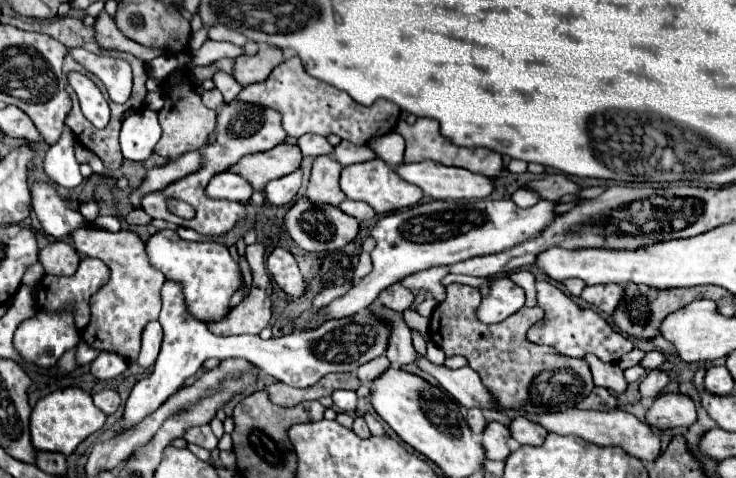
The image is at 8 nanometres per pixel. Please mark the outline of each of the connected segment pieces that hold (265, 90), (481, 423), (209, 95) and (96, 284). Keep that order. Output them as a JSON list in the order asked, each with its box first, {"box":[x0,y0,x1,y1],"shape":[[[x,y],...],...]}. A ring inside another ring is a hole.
[{"box":[238,56,400,144],"shape":[[[298,56],[288,58],[286,62],[276,66],[264,82],[246,86],[238,94],[238,100],[254,102],[254,104],[278,110],[282,114],[284,130],[294,138],[300,138],[302,134],[308,134],[308,132],[320,134],[320,136],[338,134],[342,140],[348,140],[352,144],[366,144],[370,138],[382,136],[382,134],[388,134],[390,130],[394,130],[394,126],[400,118],[400,106],[394,102],[376,100],[368,108],[368,106],[354,102],[346,92],[342,92],[330,84],[324,84],[318,78],[312,78],[304,70],[302,60]]]},{"box":[468,408,486,436],"shape":[[[472,408],[472,410],[468,410],[468,426],[472,428],[472,432],[476,434],[476,436],[480,436],[482,432],[484,432],[484,428],[486,428],[486,420],[484,420],[484,416],[482,416],[482,410],[478,410],[478,408]]]},{"box":[202,88,224,110],"shape":[[[212,88],[212,90],[206,90],[206,92],[202,94],[202,102],[204,102],[204,106],[208,106],[208,108],[216,110],[218,106],[222,106],[222,104],[224,104],[224,96],[220,94],[220,90],[218,90],[218,88]]]},{"box":[34,258,110,330],"shape":[[[84,258],[76,270],[74,276],[66,278],[66,276],[44,276],[38,284],[36,284],[36,290],[34,290],[34,296],[36,296],[36,304],[38,304],[38,310],[44,310],[44,312],[54,312],[54,310],[62,310],[62,306],[68,306],[70,300],[76,304],[76,326],[78,330],[84,330],[90,322],[90,296],[94,292],[98,292],[98,288],[102,288],[110,278],[110,270],[108,266],[98,260],[98,258]]]}]

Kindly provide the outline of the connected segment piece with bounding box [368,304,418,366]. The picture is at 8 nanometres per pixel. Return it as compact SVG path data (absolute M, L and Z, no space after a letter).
M372 304L368 308L370 312L382 316L390 328L392 328L392 338L390 338L390 346L386 350L386 358L394 364L394 366L404 366L404 364L416 364L416 350L412 346L412 334L410 328L402 322L402 318L398 316L398 312L392 312L384 306L376 306Z

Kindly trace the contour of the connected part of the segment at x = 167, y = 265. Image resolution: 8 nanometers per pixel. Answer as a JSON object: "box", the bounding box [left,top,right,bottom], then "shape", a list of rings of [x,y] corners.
{"box":[146,230,240,322],"shape":[[[162,230],[146,244],[148,258],[168,280],[184,284],[188,312],[202,322],[216,322],[228,314],[230,296],[240,286],[240,268],[226,246],[216,242],[188,242],[174,230]]]}

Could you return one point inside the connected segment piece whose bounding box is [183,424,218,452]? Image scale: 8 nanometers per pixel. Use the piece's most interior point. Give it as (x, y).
(202, 436)

